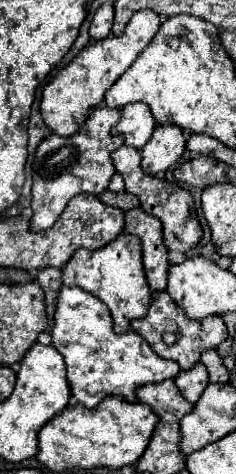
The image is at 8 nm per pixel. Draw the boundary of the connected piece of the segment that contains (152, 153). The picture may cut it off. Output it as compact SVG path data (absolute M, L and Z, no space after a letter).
M164 124L156 126L152 138L142 148L142 166L148 174L168 170L186 150L186 132L180 126Z

